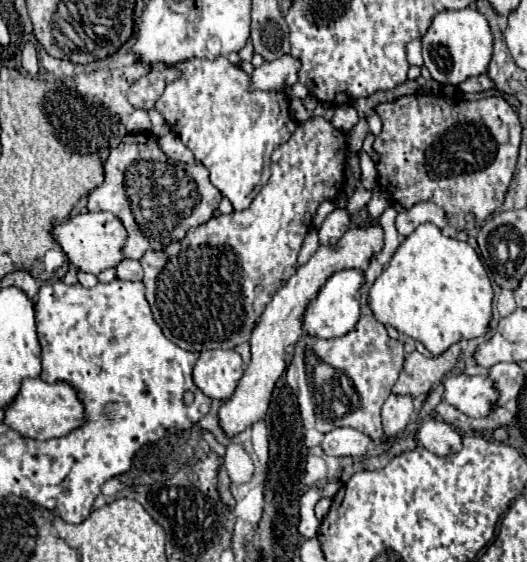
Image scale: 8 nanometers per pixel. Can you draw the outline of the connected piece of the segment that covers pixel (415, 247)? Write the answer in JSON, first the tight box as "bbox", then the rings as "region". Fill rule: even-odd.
{"bbox":[368,222,492,357],"region":[[[424,222],[400,242],[390,262],[374,280],[368,306],[380,324],[398,330],[398,334],[404,334],[420,344],[419,352],[426,355],[429,352],[429,357],[440,356],[452,344],[464,338],[470,340],[486,334],[492,318],[492,286],[476,250],[470,244],[448,238],[440,228]]]}

